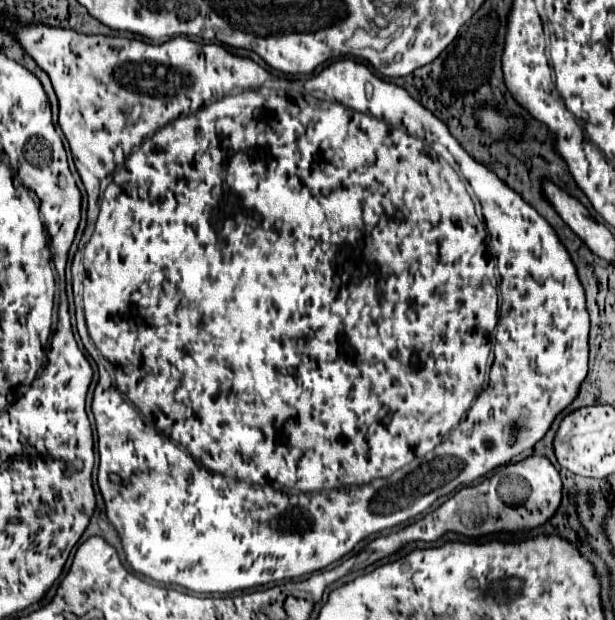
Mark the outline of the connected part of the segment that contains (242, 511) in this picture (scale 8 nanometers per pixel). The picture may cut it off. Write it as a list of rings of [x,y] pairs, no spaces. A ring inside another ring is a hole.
[[[19,25],[17,39],[53,81],[59,97],[59,125],[69,141],[75,169],[87,187],[87,227],[73,259],[73,277],[77,273],[77,263],[85,257],[83,305],[89,337],[115,369],[113,381],[111,371],[99,367],[99,381],[91,403],[101,455],[97,481],[105,499],[107,517],[121,537],[129,565],[137,573],[165,585],[181,585],[189,591],[213,595],[303,577],[325,569],[345,557],[361,539],[417,517],[427,511],[437,497],[509,463],[521,451],[533,449],[549,431],[553,419],[577,397],[587,375],[589,313],[585,309],[585,291],[577,277],[577,269],[555,229],[491,169],[471,159],[439,117],[421,107],[405,89],[373,75],[365,63],[339,59],[317,77],[309,79],[309,91],[289,95],[263,87],[271,77],[269,71],[251,57],[235,55],[217,43],[203,45],[179,37],[161,45],[149,45],[139,39],[83,35],[73,29],[43,25]],[[433,143],[447,145],[449,153],[459,163],[481,203],[483,221],[477,217],[463,181],[455,169],[433,151]],[[107,175],[113,177],[103,191],[99,207],[99,185]],[[493,331],[495,361],[489,383],[483,387]],[[401,351],[409,353],[409,357],[417,355],[421,363],[415,367]],[[243,369],[247,369],[251,377],[247,377],[241,387],[249,387],[251,393],[233,391],[233,377]],[[435,457],[453,457],[451,461],[459,467],[457,475],[451,477],[449,483],[443,483],[443,491],[437,487],[423,497],[423,493],[411,493],[409,487],[391,485],[389,477],[393,473]]]

